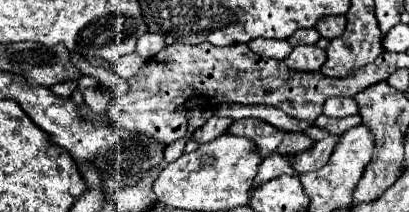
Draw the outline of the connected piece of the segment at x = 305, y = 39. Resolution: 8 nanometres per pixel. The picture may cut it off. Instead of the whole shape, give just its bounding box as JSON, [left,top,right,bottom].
[287,29,321,47]

